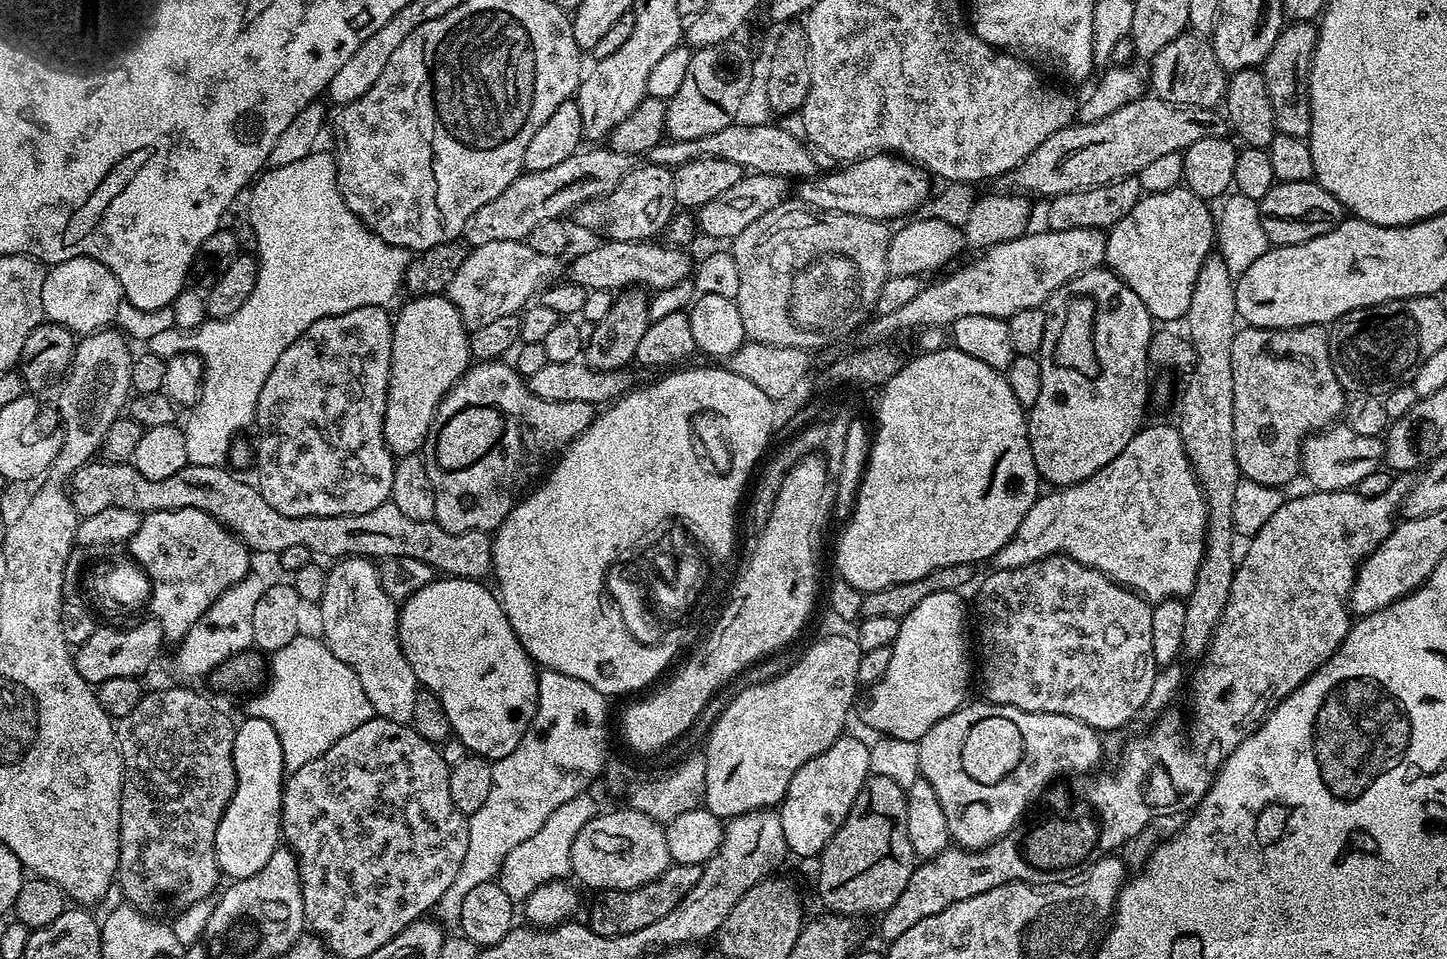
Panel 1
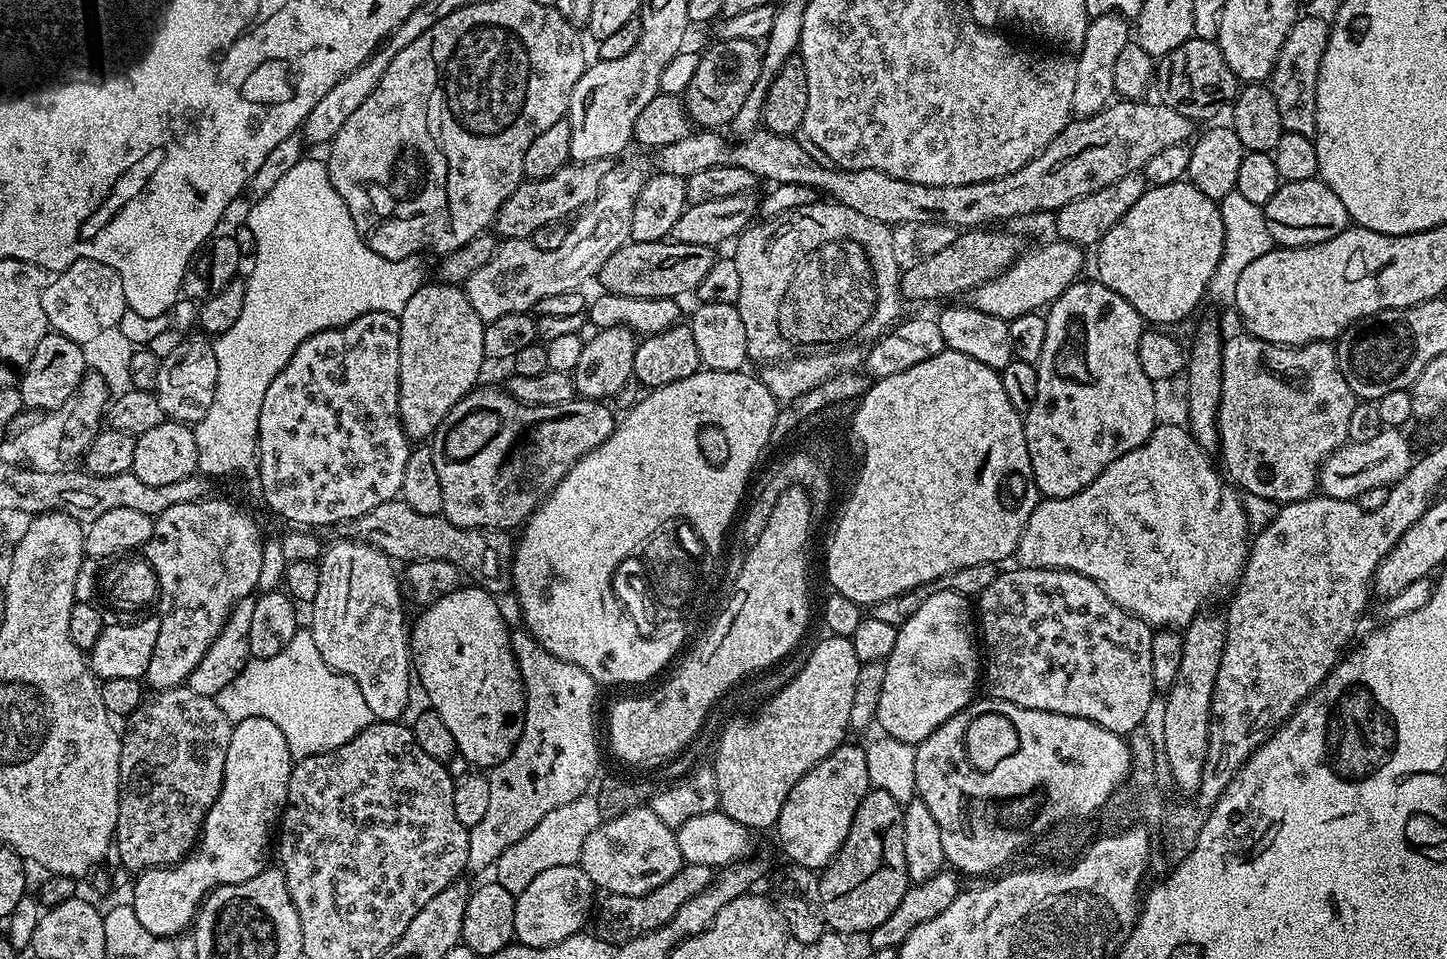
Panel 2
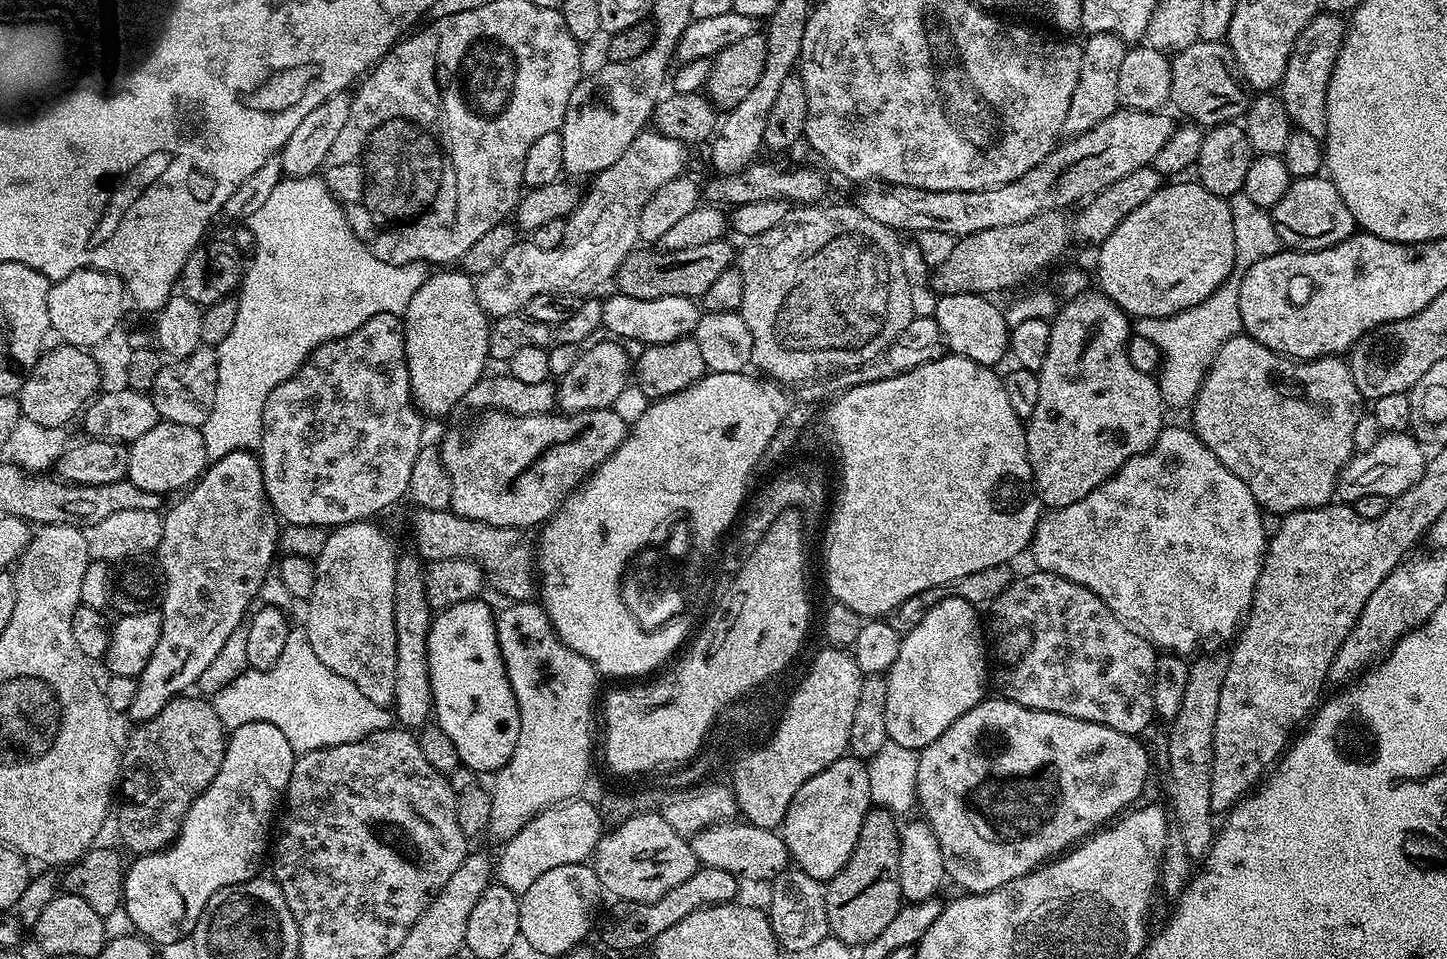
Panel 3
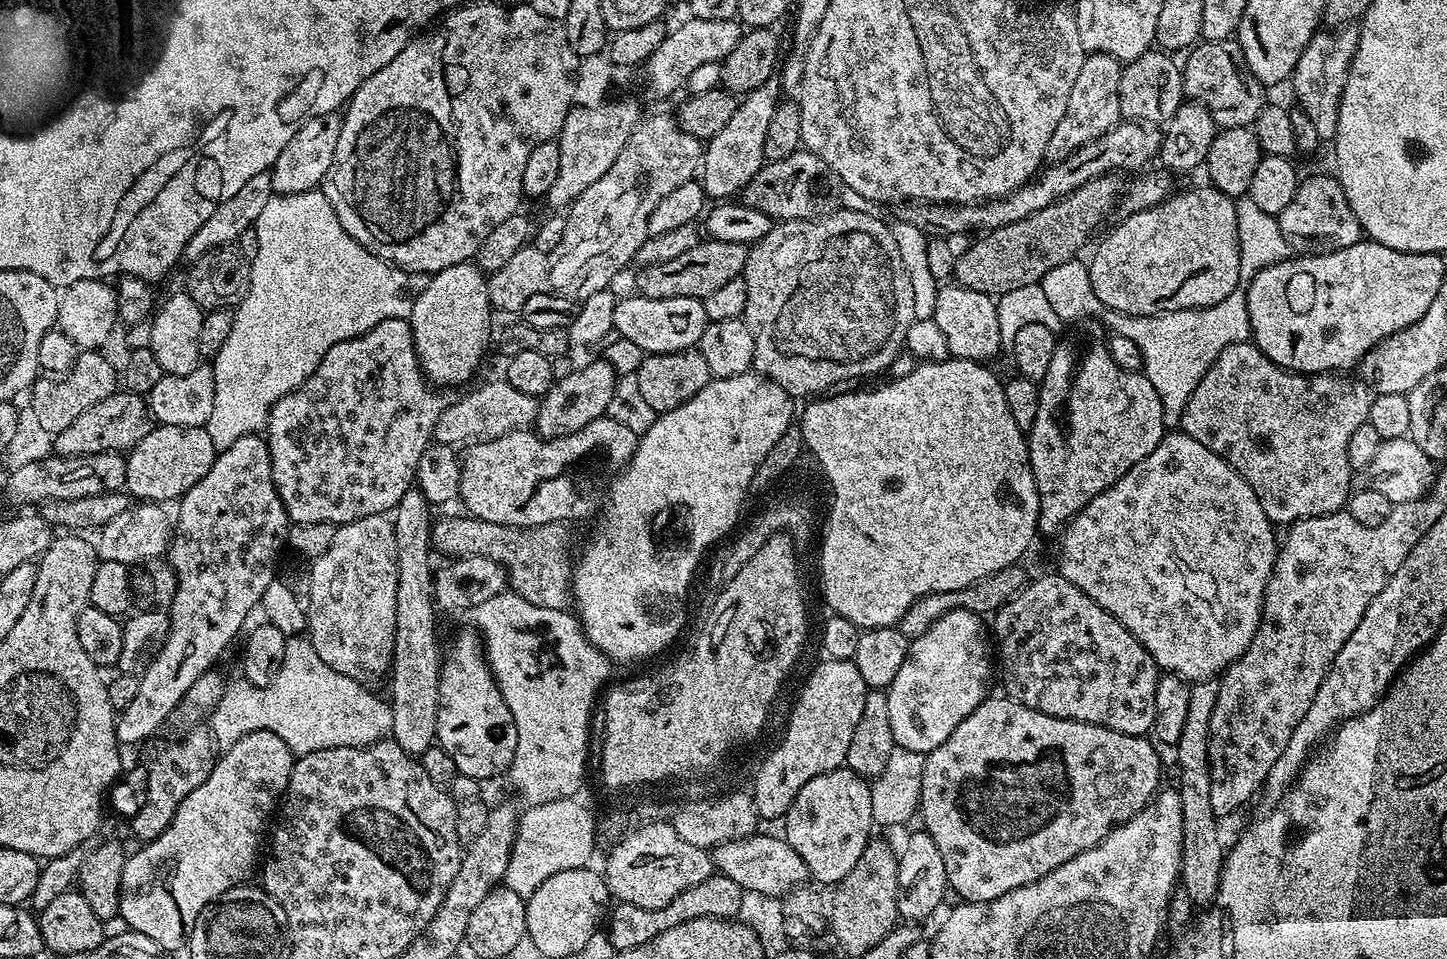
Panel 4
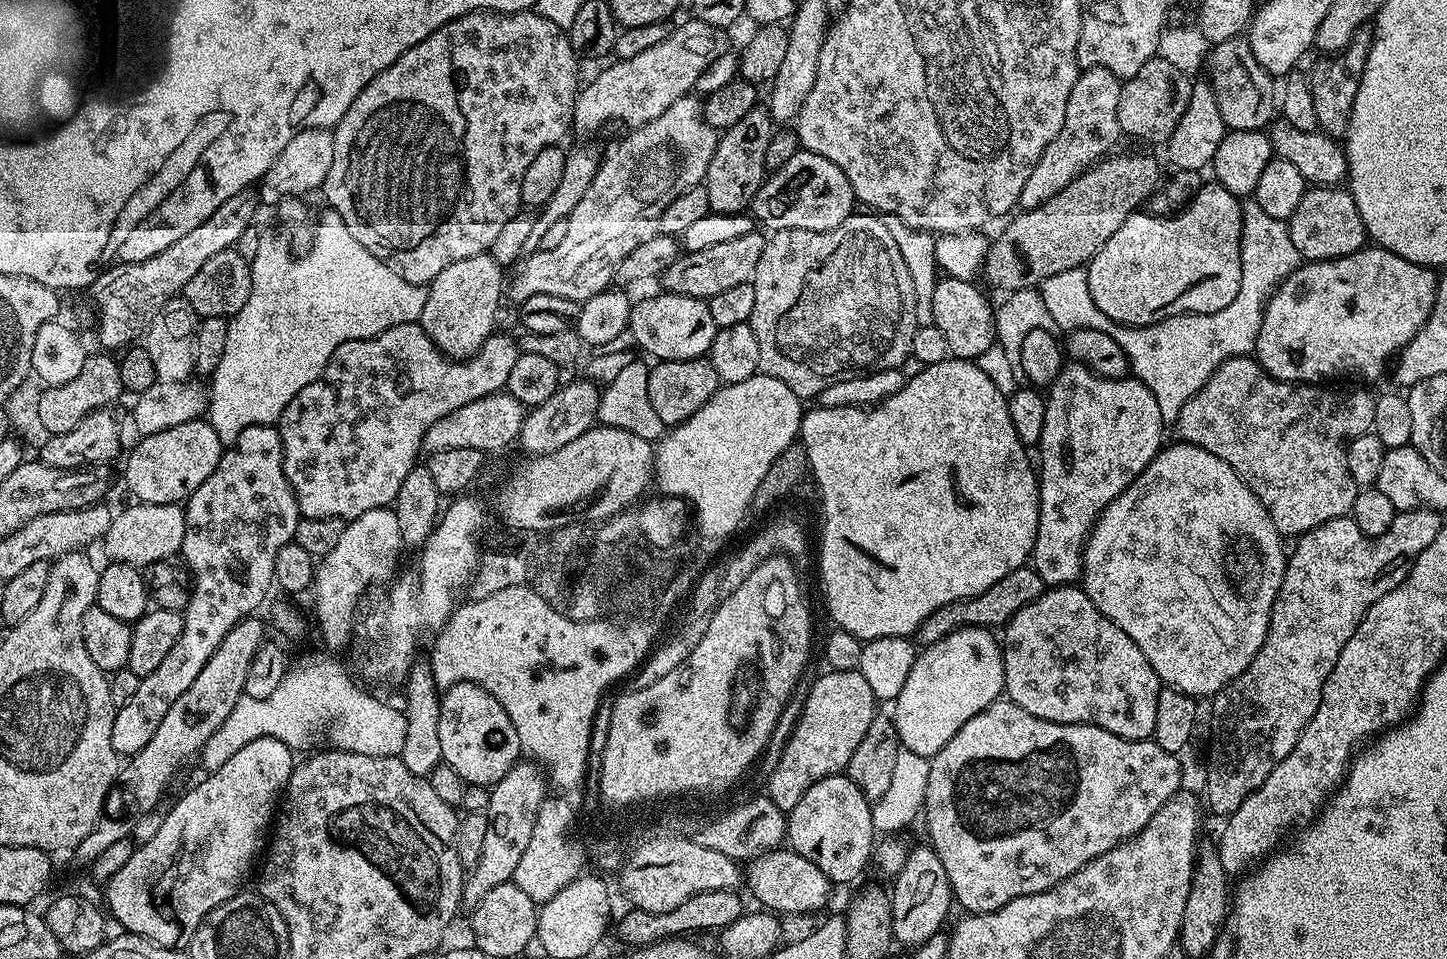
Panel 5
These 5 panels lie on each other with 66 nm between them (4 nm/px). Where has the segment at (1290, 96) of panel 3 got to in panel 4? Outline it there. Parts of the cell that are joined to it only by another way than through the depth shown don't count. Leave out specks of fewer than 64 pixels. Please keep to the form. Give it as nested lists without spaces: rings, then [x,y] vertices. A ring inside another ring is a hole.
[[[1345,26],[1335,30],[1317,30],[1306,42],[1297,65],[1290,77],[1292,92],[1296,95],[1299,111],[1310,118],[1310,123],[1318,133],[1321,142],[1335,141],[1338,130],[1338,110],[1344,83],[1352,65],[1354,54],[1358,50],[1359,27]]]

